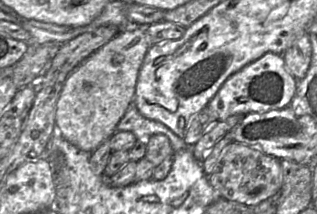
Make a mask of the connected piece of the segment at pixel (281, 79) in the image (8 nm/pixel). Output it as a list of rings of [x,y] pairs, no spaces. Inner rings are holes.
[[[267,52],[230,75],[208,102],[207,107],[217,120],[225,120],[233,115],[283,109],[291,103],[297,89],[297,81],[288,71],[282,54]]]

